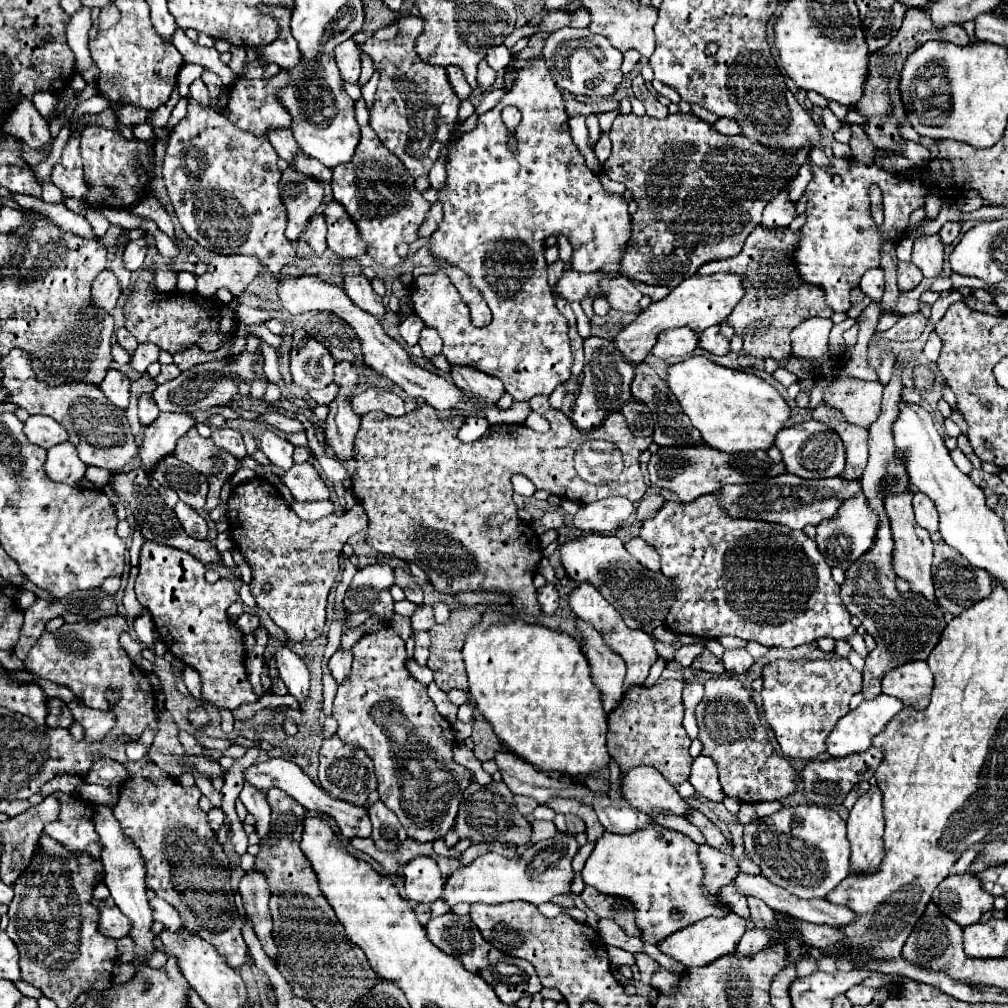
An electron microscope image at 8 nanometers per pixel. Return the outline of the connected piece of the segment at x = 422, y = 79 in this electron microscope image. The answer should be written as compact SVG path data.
M410 15L398 19L400 33L392 41L368 39L362 49L372 59L374 69L380 73L376 105L370 113L370 127L380 137L382 145L390 149L410 171L412 177L426 175L434 165L440 147L448 141L458 117L460 99L452 91L444 67L426 65L414 53L416 35L424 29L420 17Z

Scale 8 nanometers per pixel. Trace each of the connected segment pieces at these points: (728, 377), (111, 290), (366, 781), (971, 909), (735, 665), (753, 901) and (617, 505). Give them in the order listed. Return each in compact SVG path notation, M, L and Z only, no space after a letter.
M686 357L668 367L668 389L676 395L682 411L702 433L704 441L724 453L758 451L774 445L776 433L790 417L782 395L764 379L712 363L706 357Z
M104 269L92 283L92 305L112 311L116 307L120 293L122 293L122 289L118 285L116 275L112 271Z
M332 735L332 737L324 739L324 743L322 743L318 779L320 779L320 787L328 795L348 801L348 803L356 803L356 805L364 805L368 795L378 787L378 781L374 775L374 765L372 765L372 759L366 755L366 751L356 745L342 743L338 735Z
M970 873L946 877L934 889L932 901L946 917L962 927L976 923L982 913L994 909L994 897L988 895L980 887L980 881Z
M734 649L734 651L724 651L722 663L724 663L728 673L740 675L740 673L746 673L750 669L754 659L752 659L752 655L746 649Z
M747 897L747 903L751 915L751 920L755 926L753 928L776 929L776 912L772 911L763 901L755 897Z
M606 497L588 505L580 505L574 515L574 527L588 533L614 533L632 515L634 505L624 497Z

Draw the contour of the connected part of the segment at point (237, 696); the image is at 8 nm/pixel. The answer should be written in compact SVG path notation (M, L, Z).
M146 541L140 551L140 573L134 589L140 605L152 613L160 637L174 657L200 673L202 695L208 701L230 711L258 701L244 667L244 635L226 613L238 601L232 581L220 579L210 585L204 579L204 565L198 559L192 559L186 551Z

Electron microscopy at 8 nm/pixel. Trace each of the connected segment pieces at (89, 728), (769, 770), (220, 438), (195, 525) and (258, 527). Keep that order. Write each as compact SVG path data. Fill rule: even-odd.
M70 701L68 703L74 719L84 727L84 739L88 741L96 741L102 739L110 727L114 727L114 717L112 713L104 713L104 711L94 711L84 707L80 701Z
M716 677L704 683L704 697L696 707L696 719L698 719L698 739L702 741L702 755L712 757L718 765L718 779L722 785L722 791L728 797L734 797L742 803L760 803L760 801L776 801L776 799L784 799L788 795L792 795L796 791L794 781L798 779L796 769L792 767L792 763L778 755L772 747L772 743L768 741L768 733L766 733L766 725L762 715L756 709L756 703L752 701L750 691L736 679L736 677Z
M226 427L214 429L214 431L212 431L212 441L214 441L220 449L232 453L236 459L244 459L244 457L246 457L246 447L244 447L242 435L240 435L238 431L234 431L234 429L226 429Z
M182 501L176 503L174 513L180 519L180 523L182 523L182 527L184 527L184 531L188 535L192 535L196 539L206 539L206 535L208 535L208 523L206 523L206 519L200 513L196 513L192 507L188 507Z
M252 479L250 482L241 483L232 491L228 499L228 525L230 535L236 543L236 547L244 553L248 565L252 567L252 583L250 591L264 611L272 617L272 621L288 635L292 641L308 641L322 635L322 629L326 625L326 599L328 591L336 581L338 569L340 569L340 553L344 543L350 535L366 529L368 519L364 515L364 509L360 503L356 503L348 513L342 515L328 515L318 521L304 521L300 519L278 495L276 487L266 479ZM270 583L272 589L266 595L260 595L262 585Z

